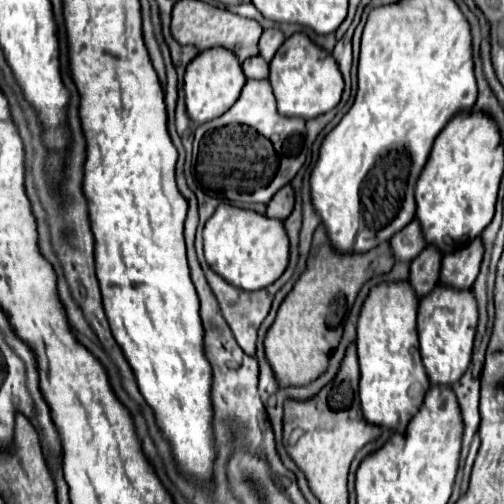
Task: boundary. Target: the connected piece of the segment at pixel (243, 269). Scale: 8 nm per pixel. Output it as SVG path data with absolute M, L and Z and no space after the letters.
M220 204L204 226L204 256L210 268L230 284L244 290L266 288L282 276L288 266L290 242L282 220L268 218L254 210Z

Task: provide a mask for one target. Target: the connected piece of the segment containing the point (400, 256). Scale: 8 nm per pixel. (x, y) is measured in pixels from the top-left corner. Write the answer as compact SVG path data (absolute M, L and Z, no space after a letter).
M414 218L400 232L396 232L390 238L390 246L392 246L396 260L408 260L408 262L414 260L426 246L426 240L424 240L422 228L420 228L420 220Z

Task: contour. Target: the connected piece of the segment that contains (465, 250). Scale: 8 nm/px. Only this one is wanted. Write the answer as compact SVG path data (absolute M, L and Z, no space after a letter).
M480 236L462 248L456 248L456 252L448 252L442 260L440 282L454 288L470 288L478 276L482 256L484 244Z

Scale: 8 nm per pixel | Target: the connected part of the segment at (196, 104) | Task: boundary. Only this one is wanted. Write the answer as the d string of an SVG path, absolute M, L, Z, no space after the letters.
M214 46L200 52L186 66L186 76L184 76L188 116L198 124L204 124L208 120L214 120L216 116L222 116L238 100L244 84L246 84L246 76L234 52L228 52L222 46Z

